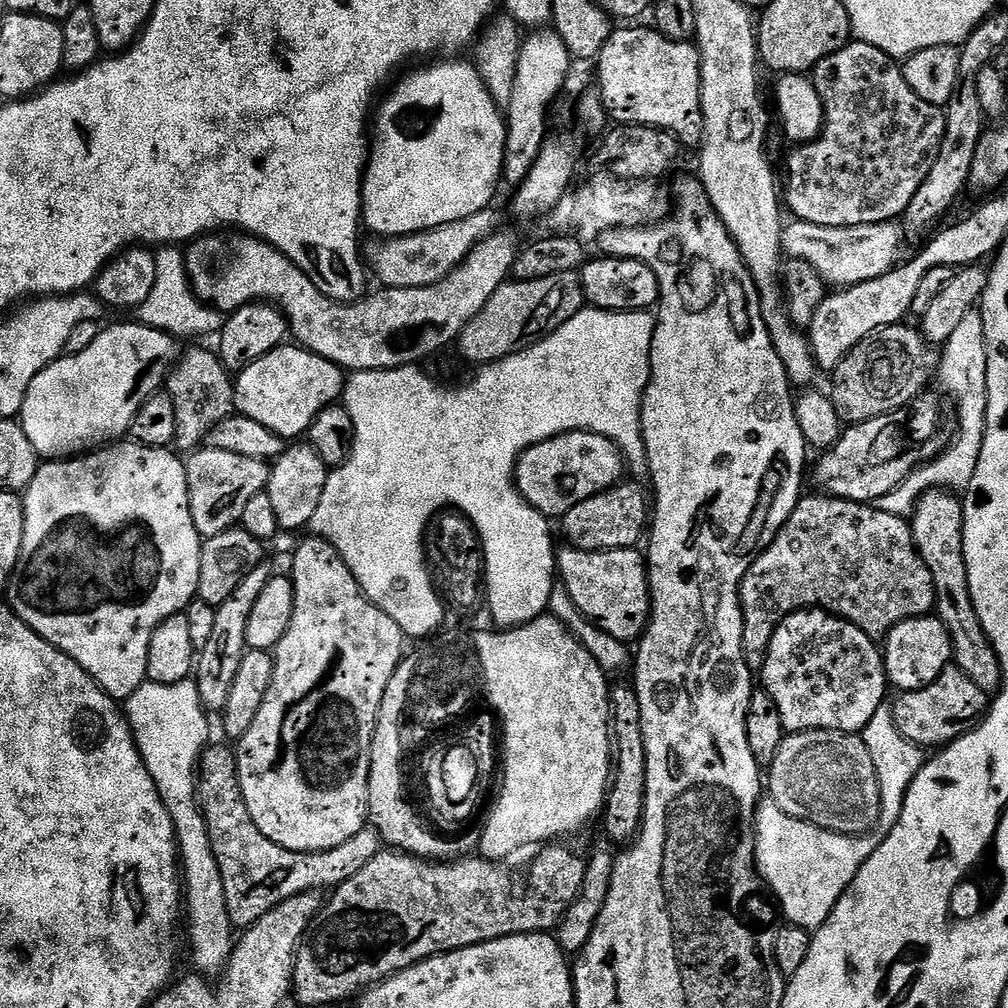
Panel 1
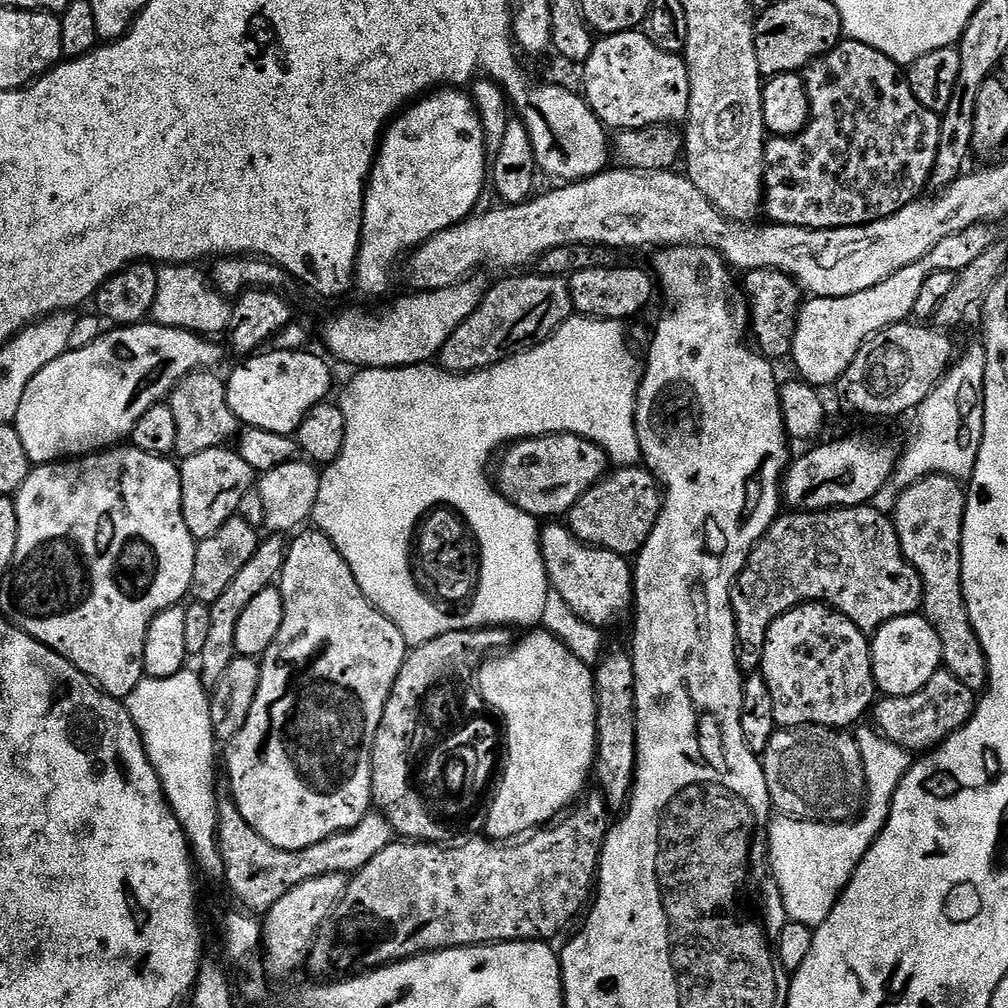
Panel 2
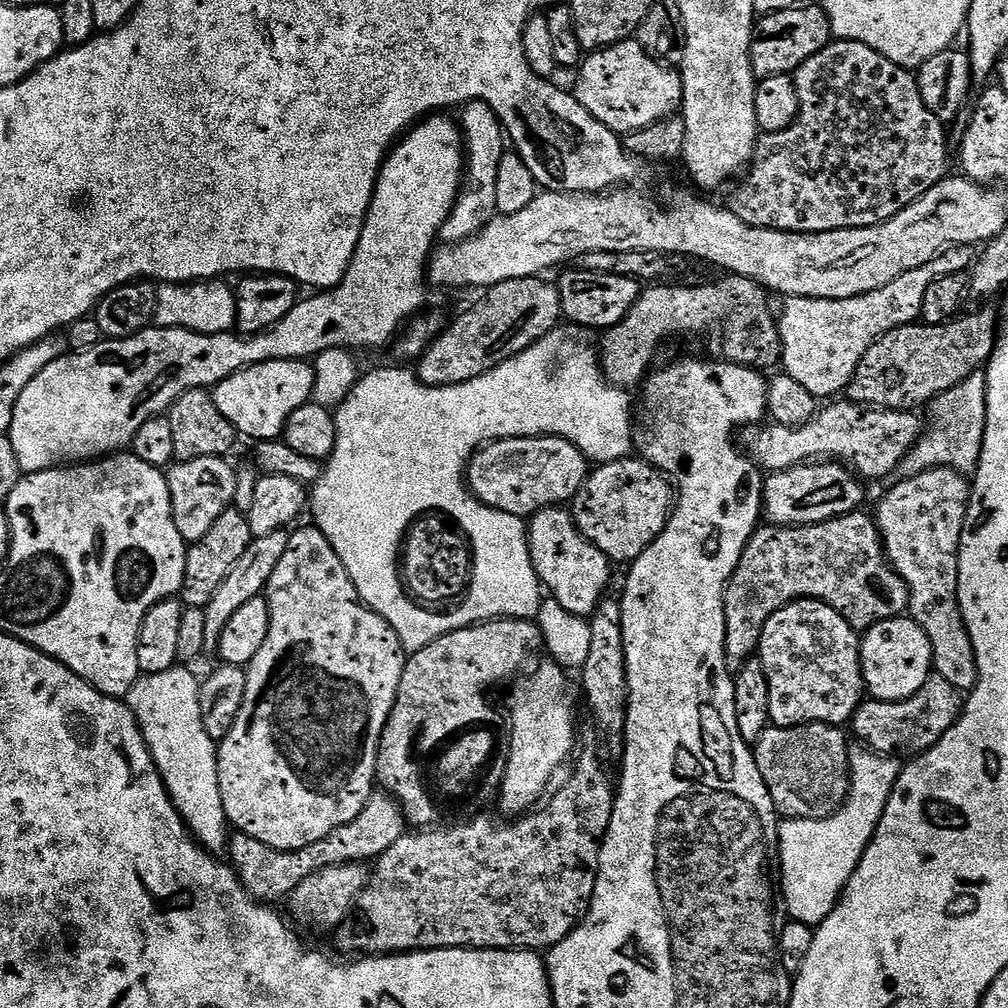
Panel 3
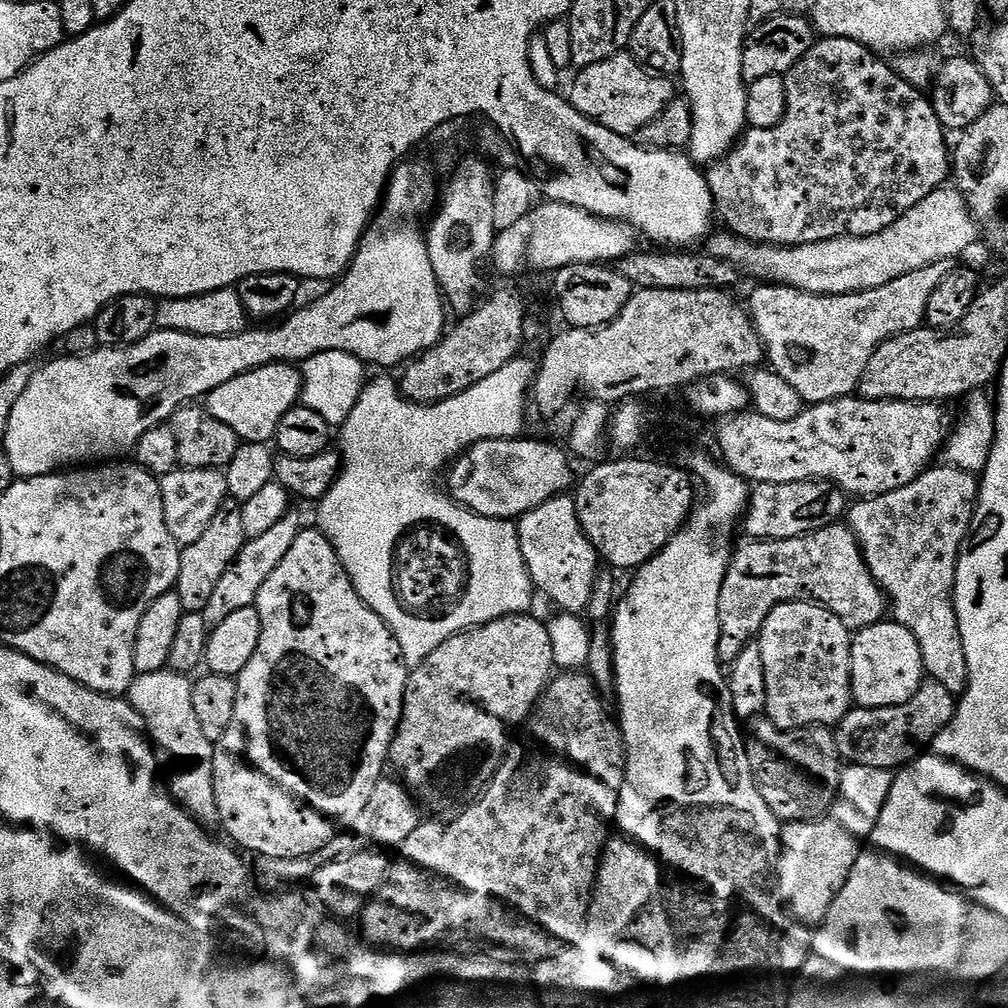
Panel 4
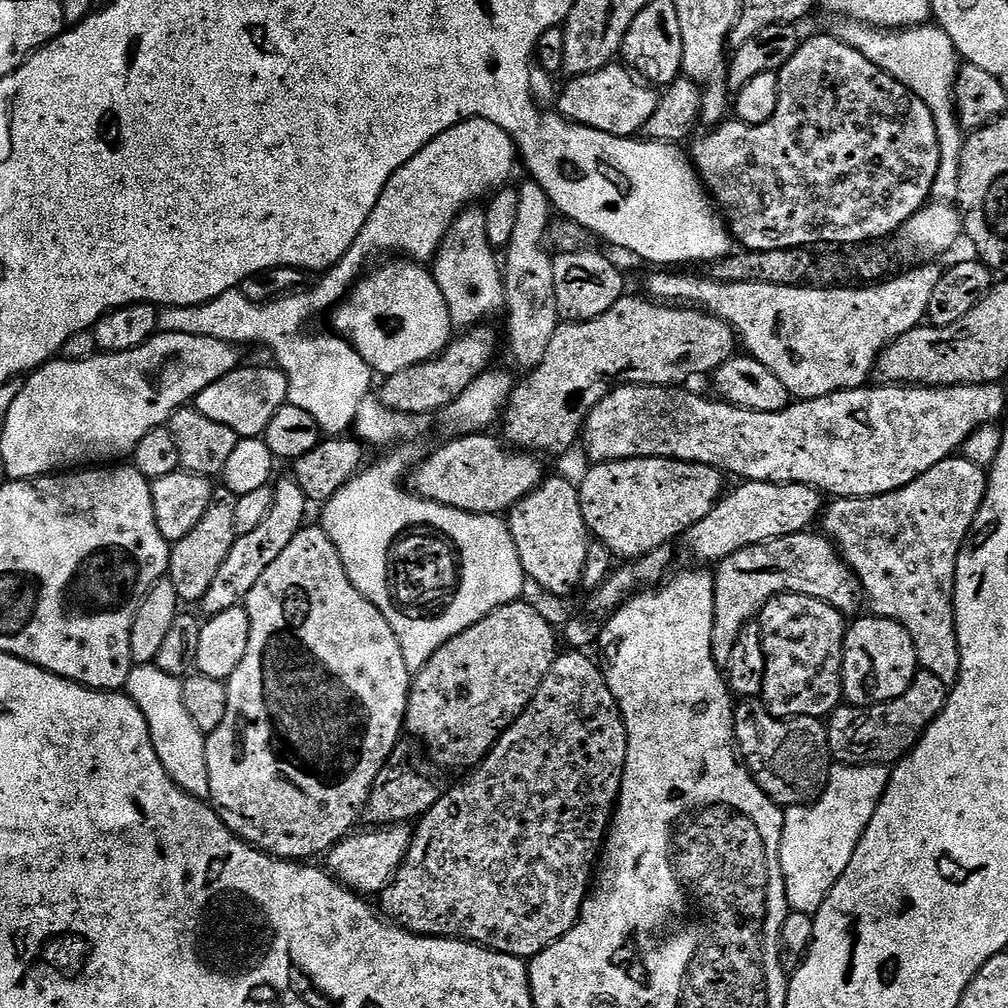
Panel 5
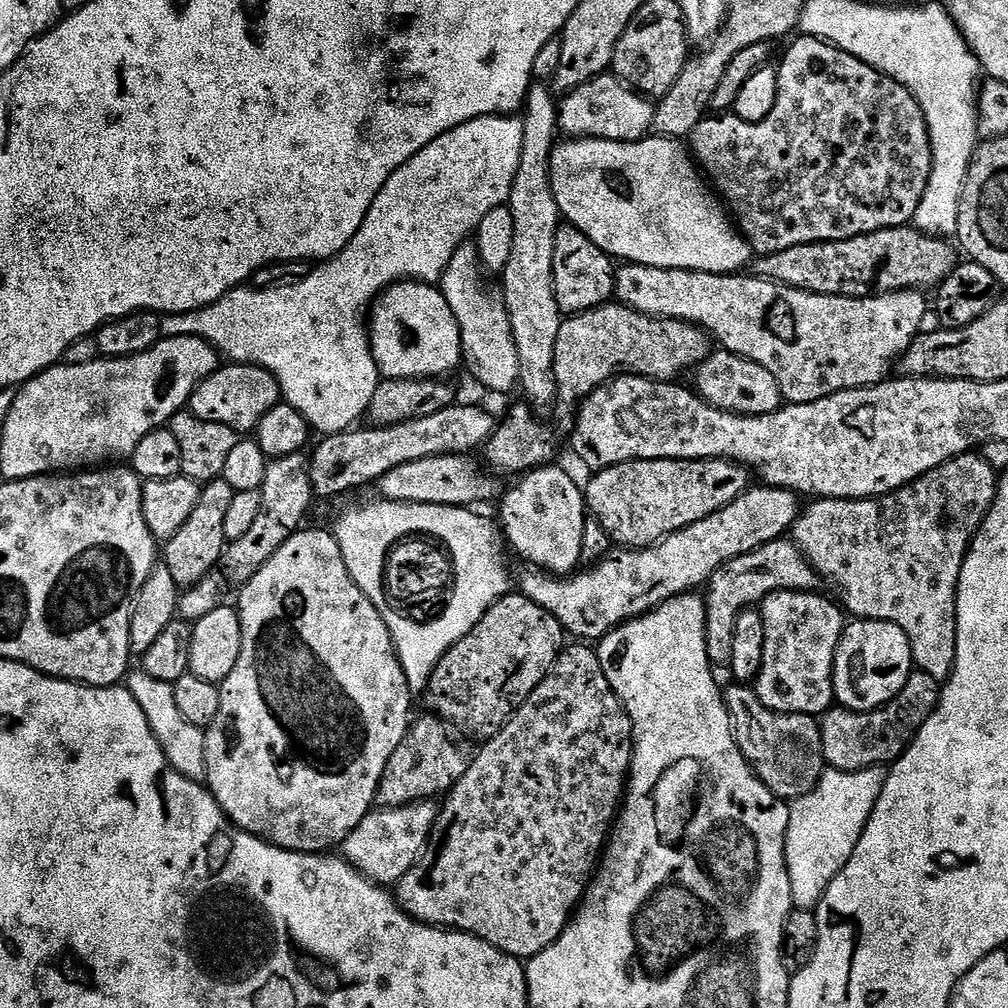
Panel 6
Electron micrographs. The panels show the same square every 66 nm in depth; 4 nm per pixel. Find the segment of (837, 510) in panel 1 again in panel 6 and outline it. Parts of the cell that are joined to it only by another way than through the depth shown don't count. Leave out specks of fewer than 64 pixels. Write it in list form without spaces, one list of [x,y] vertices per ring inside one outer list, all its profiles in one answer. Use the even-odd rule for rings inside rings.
[[[781,538],[764,544],[754,552],[747,552],[723,564],[708,579],[706,591],[703,593],[704,605],[706,606],[706,654],[709,664],[727,666],[730,662],[730,653],[734,646],[734,622],[738,622],[738,614],[742,610],[759,605],[777,589],[781,592],[811,592],[817,587],[815,585],[816,580],[818,581],[818,574],[812,568],[812,564],[801,554],[800,547],[788,538]]]

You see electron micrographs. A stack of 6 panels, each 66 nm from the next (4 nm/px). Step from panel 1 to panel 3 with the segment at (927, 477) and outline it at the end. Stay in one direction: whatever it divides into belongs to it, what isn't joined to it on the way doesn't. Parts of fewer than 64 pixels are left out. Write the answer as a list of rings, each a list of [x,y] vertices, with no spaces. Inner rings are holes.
[[[983,371],[966,378],[958,386],[946,390],[927,409],[926,427],[910,451],[904,456],[894,476],[897,481],[909,480],[919,472],[929,472],[931,468],[952,468],[965,474],[975,473],[980,464],[982,442],[986,430],[986,390],[988,381]]]

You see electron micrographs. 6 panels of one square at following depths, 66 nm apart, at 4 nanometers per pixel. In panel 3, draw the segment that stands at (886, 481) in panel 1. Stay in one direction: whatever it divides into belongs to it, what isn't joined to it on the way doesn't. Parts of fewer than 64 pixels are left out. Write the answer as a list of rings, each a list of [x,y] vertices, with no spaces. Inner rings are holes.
[[[839,462],[796,464],[785,472],[773,472],[764,481],[763,519],[777,528],[817,524],[857,511],[864,500],[865,485],[851,468]]]

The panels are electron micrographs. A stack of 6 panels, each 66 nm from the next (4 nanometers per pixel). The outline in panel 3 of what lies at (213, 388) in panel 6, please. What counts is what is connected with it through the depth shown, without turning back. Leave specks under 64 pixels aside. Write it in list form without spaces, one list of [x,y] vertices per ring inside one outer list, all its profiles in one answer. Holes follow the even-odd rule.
[[[275,360],[230,374],[230,378],[216,385],[213,396],[222,418],[234,425],[241,437],[249,436],[252,442],[259,442],[281,439],[294,410],[309,403],[315,391],[316,369],[309,361]]]

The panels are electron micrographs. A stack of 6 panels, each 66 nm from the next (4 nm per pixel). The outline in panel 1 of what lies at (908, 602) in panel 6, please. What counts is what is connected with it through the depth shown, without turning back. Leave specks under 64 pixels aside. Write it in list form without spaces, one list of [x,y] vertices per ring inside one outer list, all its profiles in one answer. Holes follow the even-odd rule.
[[[948,490],[925,492],[916,503],[916,510],[910,517],[910,523],[916,549],[919,550],[922,562],[926,562],[926,566],[934,578],[934,590],[936,591],[934,612],[944,623],[952,639],[952,658],[955,667],[960,668],[962,674],[966,674],[966,678],[970,678],[970,682],[974,682],[974,686],[978,686],[978,690],[989,694],[999,692],[1002,683],[1000,659],[990,638],[986,638],[986,630],[982,630],[982,622],[978,622],[978,614],[974,610],[968,589],[966,558],[964,557],[964,506],[961,497]]]

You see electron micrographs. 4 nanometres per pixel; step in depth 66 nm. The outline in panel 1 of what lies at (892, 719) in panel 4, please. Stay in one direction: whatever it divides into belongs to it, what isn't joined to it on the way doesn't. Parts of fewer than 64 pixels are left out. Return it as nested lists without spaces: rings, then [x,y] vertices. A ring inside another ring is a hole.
[[[955,666],[944,668],[930,686],[917,692],[900,692],[897,697],[891,710],[898,730],[902,730],[902,738],[925,750],[939,750],[977,728],[990,707],[989,693],[978,690],[978,686]]]

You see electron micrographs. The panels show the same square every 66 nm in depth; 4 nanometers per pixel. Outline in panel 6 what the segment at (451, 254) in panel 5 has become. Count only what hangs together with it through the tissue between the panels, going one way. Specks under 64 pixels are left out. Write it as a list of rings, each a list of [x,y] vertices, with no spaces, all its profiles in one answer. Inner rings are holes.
[[[466,242],[456,251],[454,258],[450,258],[450,266],[446,266],[438,287],[460,323],[460,345],[464,348],[466,368],[468,364],[473,378],[488,388],[508,388],[520,378],[514,334],[503,295],[497,289],[495,292],[488,288],[484,276],[486,272],[475,243]]]

